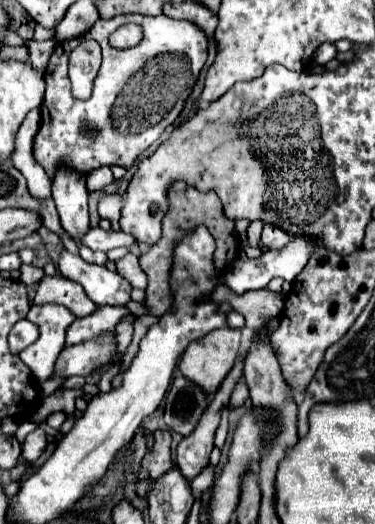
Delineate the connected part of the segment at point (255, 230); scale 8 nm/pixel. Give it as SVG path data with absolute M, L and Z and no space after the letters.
M257 220L257 222L251 222L249 228L247 228L247 238L249 238L249 246L257 248L259 244L259 236L261 236L261 230L263 230L263 222Z

